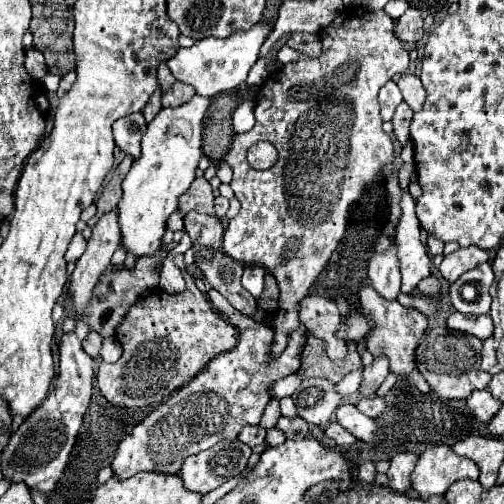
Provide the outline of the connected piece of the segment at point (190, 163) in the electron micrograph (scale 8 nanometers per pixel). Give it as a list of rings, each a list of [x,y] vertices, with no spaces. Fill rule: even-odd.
[[[193,97],[187,105],[165,107],[147,125],[147,133],[141,139],[141,157],[133,163],[131,171],[123,179],[123,195],[119,201],[119,225],[121,247],[125,253],[149,257],[163,247],[163,235],[169,215],[177,209],[179,197],[187,193],[195,179],[197,161],[201,151],[203,117],[211,105],[207,97]]]

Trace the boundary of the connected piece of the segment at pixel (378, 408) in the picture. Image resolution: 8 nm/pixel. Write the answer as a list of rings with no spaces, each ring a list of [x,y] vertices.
[[[371,397],[371,399],[363,399],[359,403],[359,411],[365,413],[367,417],[379,417],[385,411],[385,401],[381,397]]]

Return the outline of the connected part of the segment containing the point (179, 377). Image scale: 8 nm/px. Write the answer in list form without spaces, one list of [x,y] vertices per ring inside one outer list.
[[[175,255],[175,265],[181,269],[185,279],[185,291],[183,293],[165,293],[163,289],[155,289],[137,303],[133,303],[123,317],[121,325],[117,327],[117,341],[123,347],[123,355],[113,365],[99,365],[97,371],[97,387],[103,393],[103,397],[119,407],[147,407],[163,403],[173,391],[189,383],[215,355],[225,353],[237,345],[237,329],[227,321],[221,319],[219,313],[213,309],[213,305],[207,301],[207,297],[197,289],[193,277],[185,271],[183,255]]]

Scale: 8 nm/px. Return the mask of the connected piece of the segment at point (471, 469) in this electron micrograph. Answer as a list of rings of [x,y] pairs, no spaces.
[[[435,445],[425,449],[411,473],[413,489],[421,499],[443,495],[459,479],[477,479],[479,467],[473,459],[457,455],[449,445]]]

